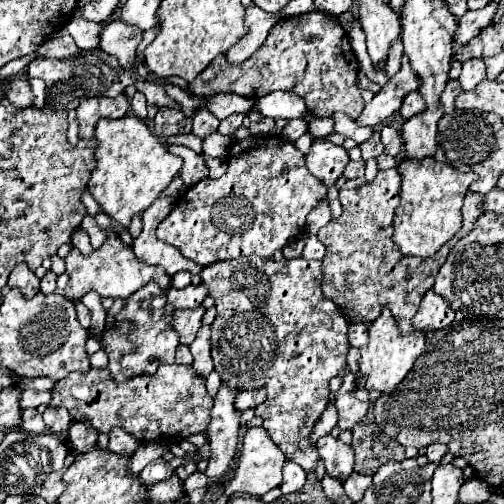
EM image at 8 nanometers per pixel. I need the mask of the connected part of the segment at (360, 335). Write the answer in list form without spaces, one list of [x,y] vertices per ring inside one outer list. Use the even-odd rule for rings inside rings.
[[[350,324],[348,326],[348,342],[350,346],[364,346],[368,342],[368,326],[364,324]]]

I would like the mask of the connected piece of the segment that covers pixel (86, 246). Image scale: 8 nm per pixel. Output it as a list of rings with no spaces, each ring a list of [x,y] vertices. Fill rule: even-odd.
[[[79,227],[74,233],[71,235],[71,242],[74,247],[78,248],[82,254],[91,254],[93,247],[90,244],[90,238],[88,233],[82,228]]]

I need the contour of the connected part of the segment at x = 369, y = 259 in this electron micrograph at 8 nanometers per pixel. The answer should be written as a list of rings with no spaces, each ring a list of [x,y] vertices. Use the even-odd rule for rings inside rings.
[[[384,170],[378,172],[374,182],[366,182],[364,178],[346,180],[346,184],[340,188],[340,204],[344,208],[342,216],[336,220],[330,220],[324,228],[318,230],[318,240],[326,246],[326,256],[322,260],[322,292],[328,300],[332,300],[336,306],[344,306],[350,310],[352,316],[362,316],[368,322],[376,320],[380,316],[382,308],[388,308],[396,324],[400,328],[400,334],[412,332],[412,316],[418,310],[418,304],[422,296],[434,286],[434,278],[444,264],[448,252],[452,246],[444,244],[440,252],[436,252],[432,258],[416,258],[416,256],[402,256],[398,246],[392,242],[392,220],[396,214],[400,202],[400,174],[396,170]]]

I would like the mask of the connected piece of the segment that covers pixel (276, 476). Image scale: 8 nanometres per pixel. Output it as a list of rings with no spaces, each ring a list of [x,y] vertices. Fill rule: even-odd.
[[[250,428],[244,434],[240,462],[234,474],[234,480],[228,486],[228,492],[244,492],[250,496],[262,496],[268,490],[280,486],[282,482],[282,466],[286,462],[284,452],[276,446],[276,442],[268,436],[268,432],[260,428]]]

